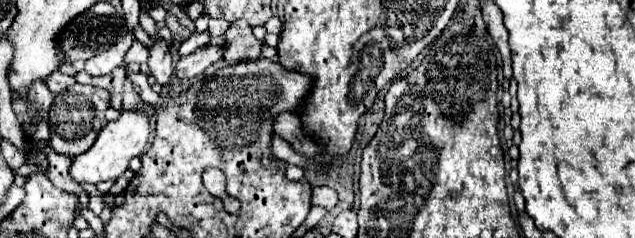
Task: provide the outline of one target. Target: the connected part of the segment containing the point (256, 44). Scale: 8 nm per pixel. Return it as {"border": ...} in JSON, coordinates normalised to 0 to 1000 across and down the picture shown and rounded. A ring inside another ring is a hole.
{"border":[[[378,80],[369,88],[353,139],[353,248],[356,265],[397,256],[409,239],[413,181],[397,147],[397,113]]]}

